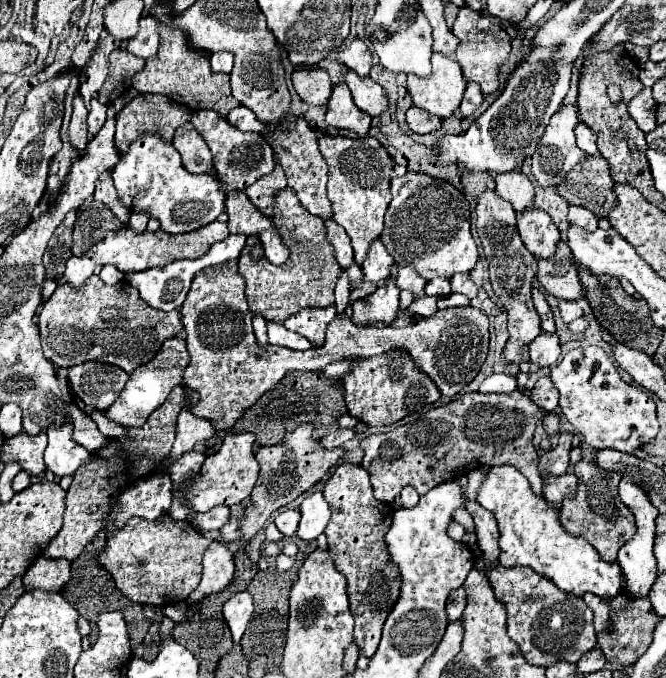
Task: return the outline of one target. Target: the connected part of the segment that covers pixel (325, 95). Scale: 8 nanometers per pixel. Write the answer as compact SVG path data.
M299 66L295 68L291 80L293 80L293 88L303 98L303 102L313 106L327 104L331 96L331 80L325 70L315 66Z

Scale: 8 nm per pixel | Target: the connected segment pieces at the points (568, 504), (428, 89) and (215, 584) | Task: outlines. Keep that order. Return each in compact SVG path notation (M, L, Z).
M587 458L575 464L575 476L579 478L579 486L571 498L563 500L561 522L567 532L583 536L601 554L603 560L615 562L617 550L635 534L635 518L617 494L617 484L621 476L599 468L593 460Z
M443 54L431 56L433 72L429 78L415 74L407 76L407 90L417 108L423 108L439 118L449 118L461 104L467 80L461 74L457 60Z
M211 542L203 556L203 574L197 590L191 592L187 602L199 602L211 594L223 592L235 580L233 554L219 542Z

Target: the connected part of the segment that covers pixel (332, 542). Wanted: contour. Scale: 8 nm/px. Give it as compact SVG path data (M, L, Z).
M343 462L335 474L323 486L325 500L331 506L331 520L325 528L329 542L329 554L339 572L347 578L347 594L351 602L351 614L355 618L355 644L361 654L371 658L381 640L381 628L389 616L389 610L399 600L401 572L387 554L383 536L387 534L393 518L393 508L379 502L373 496L369 474L355 464Z

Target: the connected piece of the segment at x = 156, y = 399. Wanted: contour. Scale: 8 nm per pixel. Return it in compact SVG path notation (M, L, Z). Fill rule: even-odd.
M181 336L167 338L163 342L161 350L155 354L155 358L151 362L147 362L145 366L139 366L129 376L119 398L111 404L111 408L105 410L107 418L111 418L113 422L117 422L121 426L135 426L135 428L143 426L147 416L165 402L171 388L181 384L181 376L183 376L183 370L187 368L187 364L189 364L189 352L185 348L185 338L181 338Z

